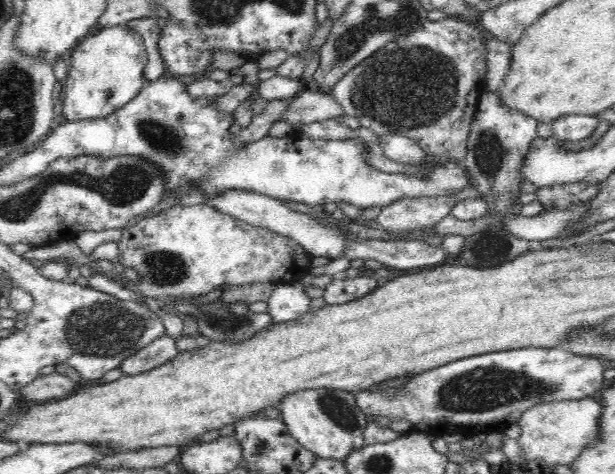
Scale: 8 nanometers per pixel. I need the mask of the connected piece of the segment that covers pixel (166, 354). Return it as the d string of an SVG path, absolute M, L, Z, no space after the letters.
M165 335L154 341L152 345L137 351L120 365L123 375L140 374L157 366L165 365L179 352L176 347L177 339Z

